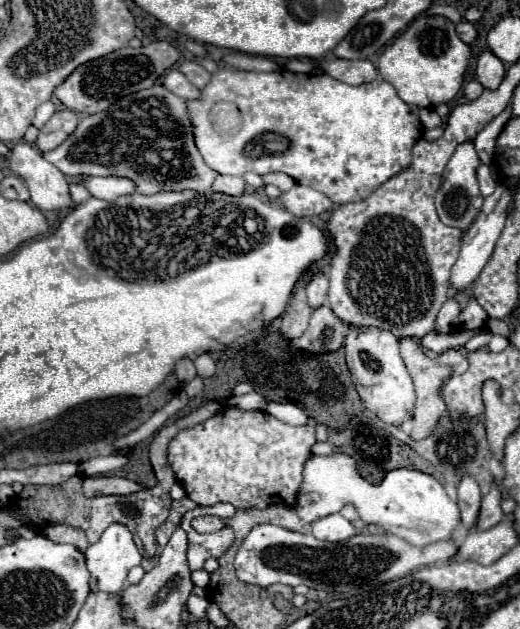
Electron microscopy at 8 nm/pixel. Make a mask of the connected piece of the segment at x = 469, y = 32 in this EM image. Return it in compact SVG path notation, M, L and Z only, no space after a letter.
M461 21L461 23L457 25L457 33L459 33L461 41L465 41L465 43L471 43L471 41L475 39L475 35L477 35L475 25L469 23L469 21Z

